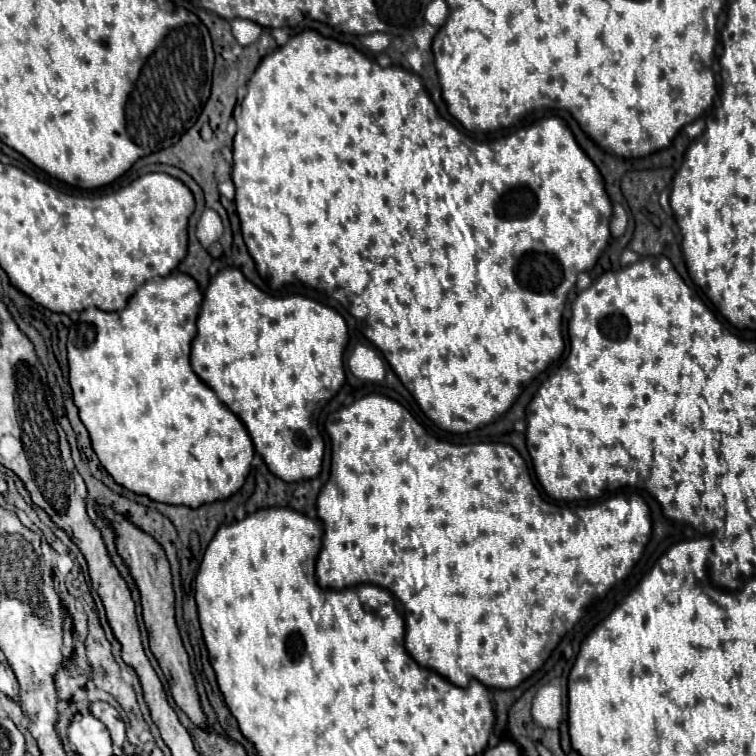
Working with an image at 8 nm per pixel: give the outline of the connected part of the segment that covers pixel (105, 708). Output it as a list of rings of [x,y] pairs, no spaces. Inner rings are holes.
[[[99,701],[99,703],[93,703],[93,705],[91,705],[91,713],[93,713],[99,721],[103,721],[103,723],[107,725],[113,743],[119,745],[119,747],[123,747],[123,743],[127,741],[127,737],[125,737],[125,723],[123,723],[119,711],[117,711],[115,707],[111,707],[109,703],[101,703],[101,701]]]

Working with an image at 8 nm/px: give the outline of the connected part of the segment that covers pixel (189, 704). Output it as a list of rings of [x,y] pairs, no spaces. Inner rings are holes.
[[[99,507],[99,513],[113,523],[113,529],[117,531],[117,551],[125,559],[125,563],[131,569],[133,579],[137,581],[137,587],[141,593],[141,605],[143,605],[143,621],[145,621],[147,633],[149,633],[149,645],[151,645],[151,651],[157,657],[169,685],[171,685],[173,699],[197,727],[207,729],[207,715],[201,709],[197,685],[195,685],[191,665],[189,665],[189,655],[183,647],[179,629],[175,629],[175,595],[173,595],[173,587],[171,587],[171,571],[169,571],[167,557],[165,557],[161,545],[151,535],[137,529],[125,517],[121,517],[115,511],[105,509],[105,507]]]

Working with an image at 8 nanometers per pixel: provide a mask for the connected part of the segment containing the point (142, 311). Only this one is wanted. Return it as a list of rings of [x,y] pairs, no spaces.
[[[173,271],[167,277],[153,277],[151,281],[147,281],[131,297],[127,307],[121,309],[121,311],[111,311],[109,313],[109,311],[101,311],[97,307],[89,307],[89,309],[81,311],[77,323],[69,331],[69,341],[67,341],[69,383],[71,383],[71,389],[73,389],[73,401],[79,407],[79,417],[81,417],[83,425],[87,427],[87,431],[91,435],[91,445],[93,445],[93,451],[97,453],[101,465],[107,469],[107,473],[119,485],[127,487],[129,491],[143,493],[153,501],[161,501],[161,503],[169,503],[169,505],[199,507],[203,503],[213,503],[213,501],[231,497],[245,483],[245,477],[249,475],[249,469],[251,469],[251,461],[255,457],[255,447],[253,447],[253,441],[251,441],[243,421],[239,421],[239,417],[235,417],[235,413],[231,413],[217,399],[213,389],[209,385],[205,385],[197,377],[197,373],[191,369],[191,359],[189,359],[191,357],[191,341],[197,335],[197,315],[199,315],[199,309],[201,309],[201,301],[203,301],[203,293],[201,293],[197,281],[187,273]]]

